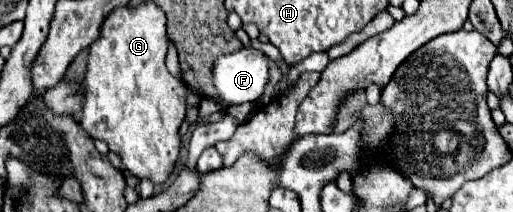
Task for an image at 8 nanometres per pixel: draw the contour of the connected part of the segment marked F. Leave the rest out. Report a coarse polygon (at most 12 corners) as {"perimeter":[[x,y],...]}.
{"perimeter":[[242,48],[216,60],[222,100],[254,102],[270,82],[262,50]]}

